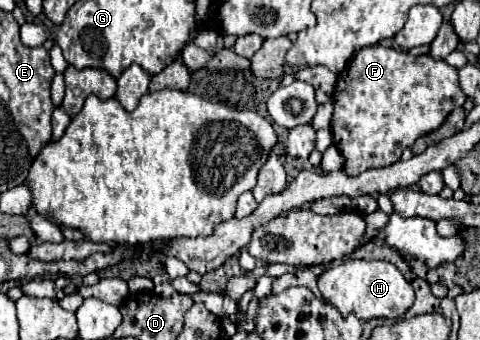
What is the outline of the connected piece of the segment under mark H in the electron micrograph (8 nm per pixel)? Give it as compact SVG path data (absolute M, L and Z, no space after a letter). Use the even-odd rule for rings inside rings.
M344 260L342 264L320 274L318 288L322 298L334 304L342 316L362 310L364 306L364 322L372 318L396 320L414 304L412 284L392 262L386 260Z

